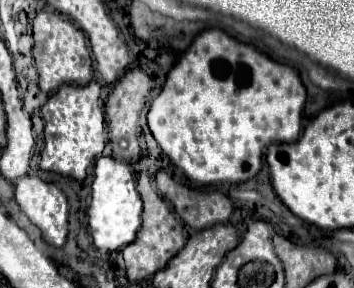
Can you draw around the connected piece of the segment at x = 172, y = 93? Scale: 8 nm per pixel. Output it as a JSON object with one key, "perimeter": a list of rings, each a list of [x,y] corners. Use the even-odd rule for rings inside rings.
{"perimeter":[[[207,29],[167,75],[161,93],[151,101],[147,115],[149,129],[163,153],[194,183],[210,185],[241,183],[253,179],[263,163],[263,149],[269,143],[293,143],[301,135],[301,113],[305,105],[305,87],[293,67],[269,59],[259,49],[239,43],[221,29]]]}

